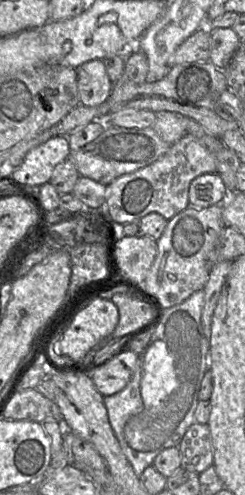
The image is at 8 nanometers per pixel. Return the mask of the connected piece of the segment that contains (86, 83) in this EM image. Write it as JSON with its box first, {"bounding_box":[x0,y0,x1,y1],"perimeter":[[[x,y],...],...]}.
{"bounding_box":[75,59,113,106],"perimeter":[[[94,59],[75,68],[79,104],[96,106],[105,102],[113,87],[103,60]]]}

